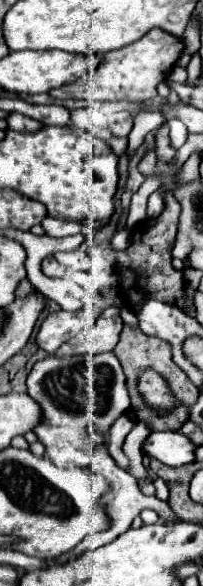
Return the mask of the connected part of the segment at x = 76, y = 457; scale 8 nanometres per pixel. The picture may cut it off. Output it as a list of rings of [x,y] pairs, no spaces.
[[[112,352],[96,354],[96,356],[46,356],[34,364],[26,380],[28,394],[40,404],[42,422],[34,428],[38,440],[46,446],[46,456],[56,466],[86,466],[96,474],[104,474],[110,482],[110,492],[104,496],[104,506],[110,512],[112,526],[106,532],[90,534],[68,554],[56,558],[58,564],[68,562],[70,558],[80,556],[82,552],[100,548],[104,544],[114,542],[120,534],[124,534],[132,520],[144,510],[152,508],[164,524],[176,524],[180,518],[174,514],[168,502],[162,502],[154,496],[144,496],[138,488],[138,482],[120,468],[108,454],[108,444],[92,446],[88,440],[88,432],[92,424],[98,424],[102,434],[108,434],[110,426],[130,408],[130,398],[126,390],[126,378],[118,358]]]

